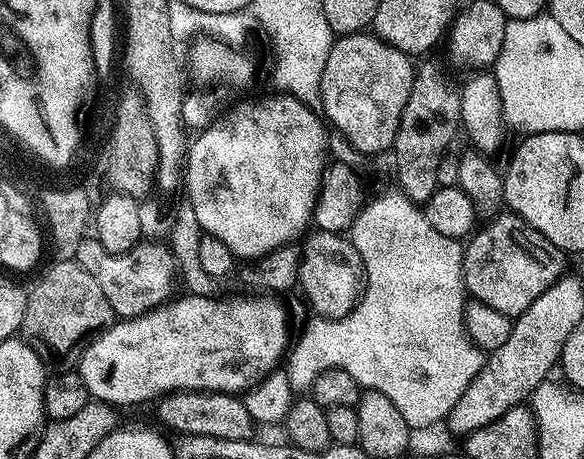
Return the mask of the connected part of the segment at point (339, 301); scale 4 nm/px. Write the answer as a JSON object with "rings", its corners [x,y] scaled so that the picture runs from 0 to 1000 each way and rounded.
{"rings":[[[534,501],[517,529],[510,632],[519,632],[519,643],[533,658],[533,669],[539,675],[534,680],[541,688],[555,695],[591,691],[613,660],[625,614],[622,571],[611,542],[599,519],[589,516],[577,503]]]}

